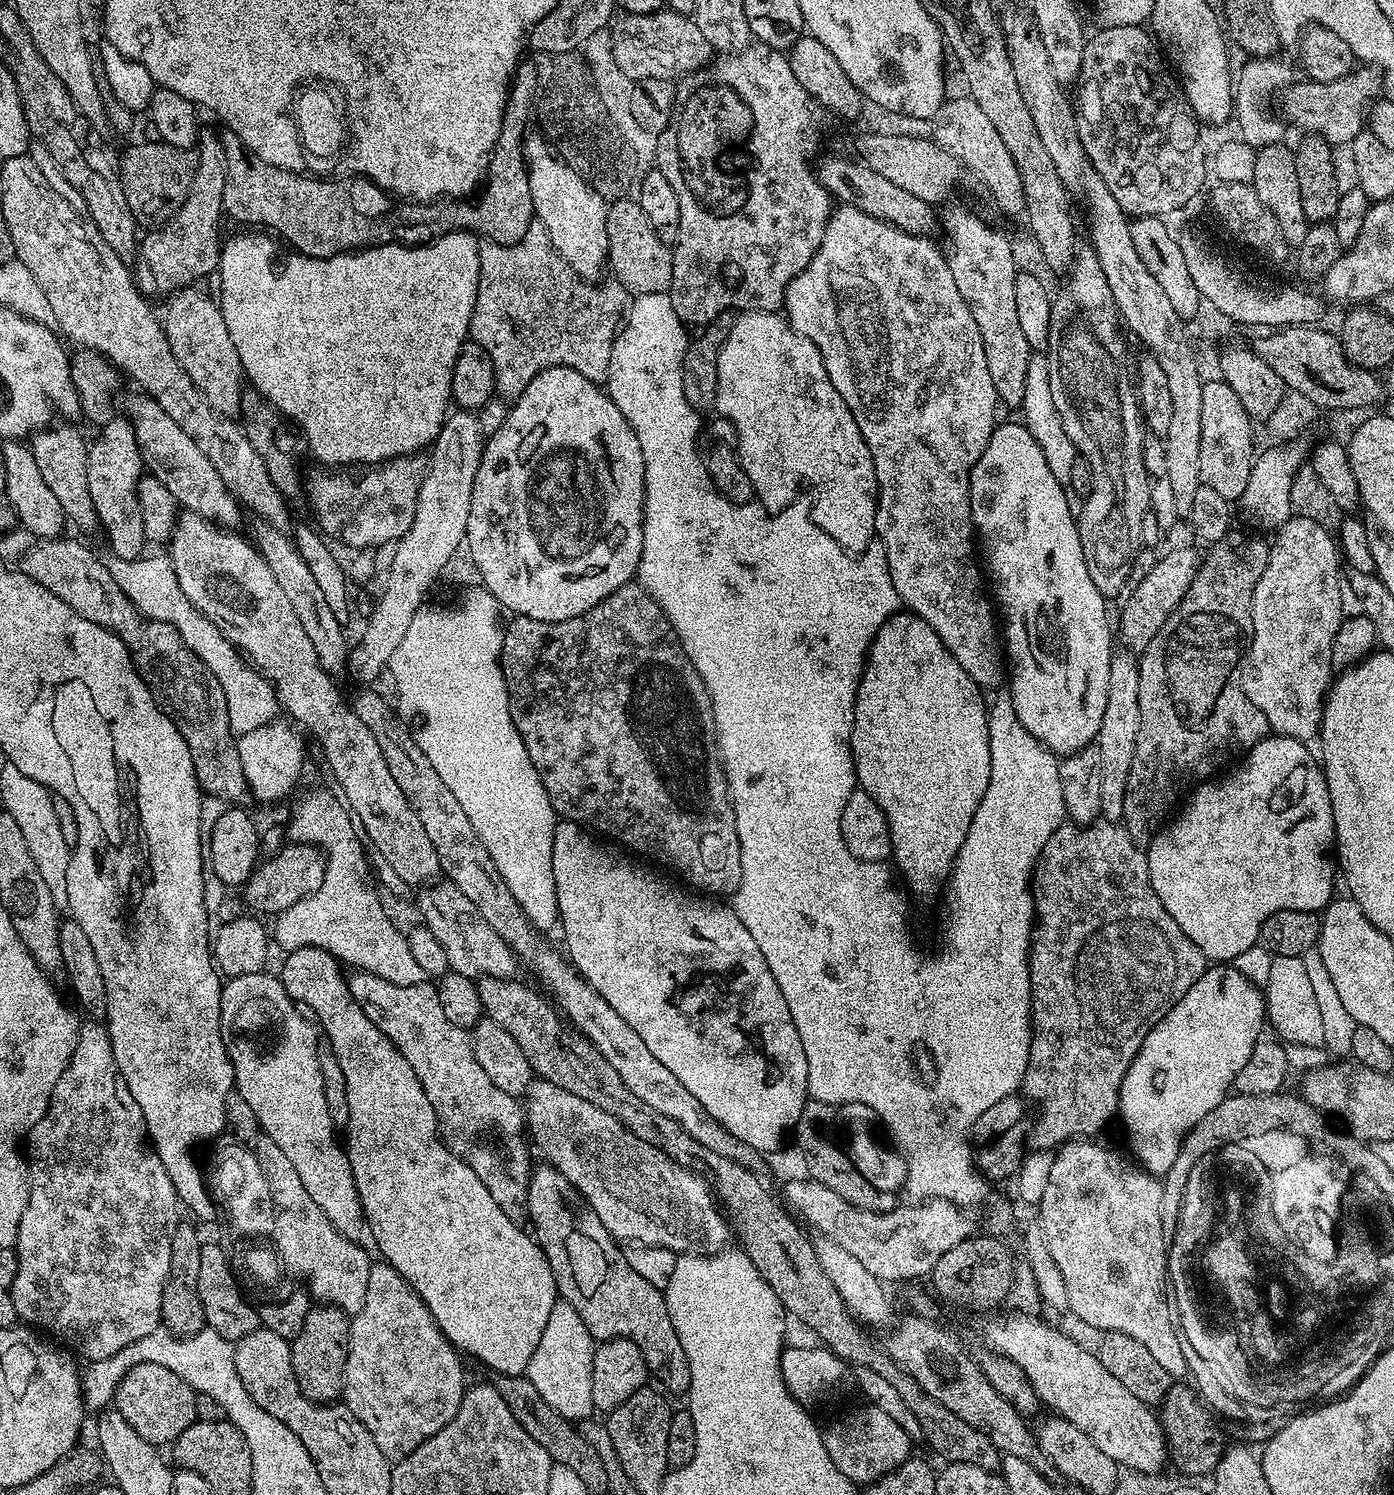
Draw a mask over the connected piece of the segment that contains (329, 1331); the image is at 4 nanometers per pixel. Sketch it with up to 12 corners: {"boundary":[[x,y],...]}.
{"boundary":[[309,1307],[290,1340],[306,1398],[331,1404],[344,1391],[350,1317]]}

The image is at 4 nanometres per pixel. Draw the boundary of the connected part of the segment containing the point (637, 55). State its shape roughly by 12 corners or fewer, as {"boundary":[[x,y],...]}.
{"boundary":[[691,15],[630,16],[611,45],[622,74],[679,81],[714,56]]}

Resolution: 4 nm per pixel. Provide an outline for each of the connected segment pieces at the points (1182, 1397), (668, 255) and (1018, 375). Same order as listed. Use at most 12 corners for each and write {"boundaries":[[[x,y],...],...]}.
{"boundaries":[[[1172,1383],[1158,1405],[1171,1467],[1216,1471],[1226,1441],[1204,1401]],[[618,204],[607,267],[633,297],[672,286],[672,248]],[[942,212],[955,285],[1001,405],[1019,409],[1034,350],[1018,323],[1012,240]]]}

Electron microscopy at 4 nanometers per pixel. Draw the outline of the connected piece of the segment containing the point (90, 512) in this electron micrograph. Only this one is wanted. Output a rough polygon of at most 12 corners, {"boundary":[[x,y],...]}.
{"boundary":[[71,423],[37,431],[34,462],[65,517],[97,531],[89,441]]}

